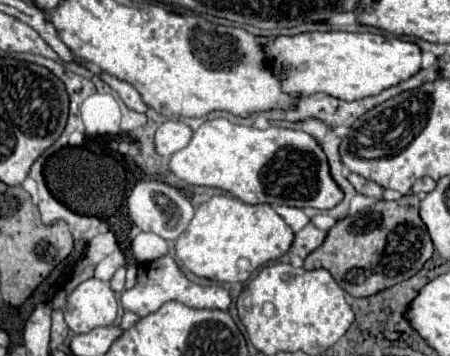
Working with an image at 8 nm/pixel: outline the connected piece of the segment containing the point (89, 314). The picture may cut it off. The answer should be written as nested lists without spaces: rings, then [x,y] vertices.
[[[88,278],[68,296],[64,318],[74,334],[90,332],[98,326],[110,326],[116,320],[118,302],[108,282]]]

